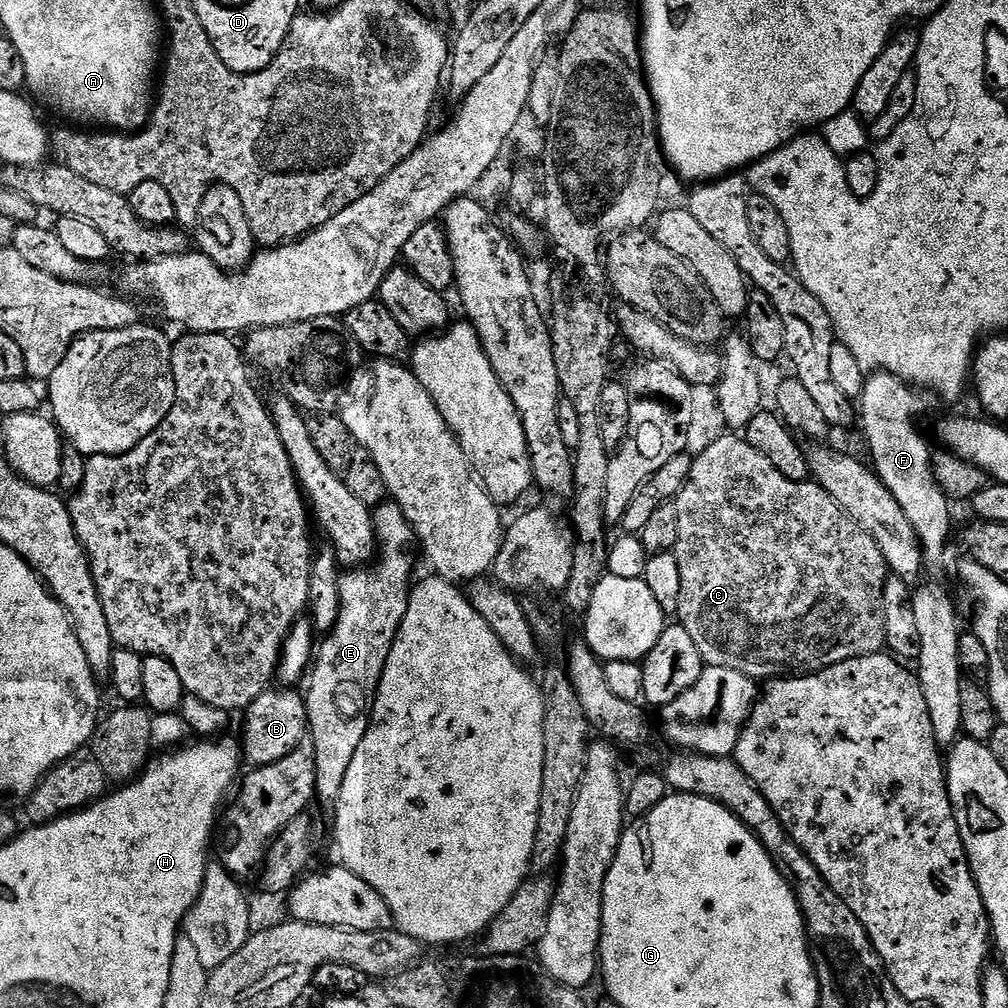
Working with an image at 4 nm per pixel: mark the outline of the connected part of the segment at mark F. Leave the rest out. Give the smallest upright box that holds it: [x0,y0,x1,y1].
[858,372,952,566]

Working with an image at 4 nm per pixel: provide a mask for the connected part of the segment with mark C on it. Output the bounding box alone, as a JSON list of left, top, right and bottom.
[674,434,890,678]

